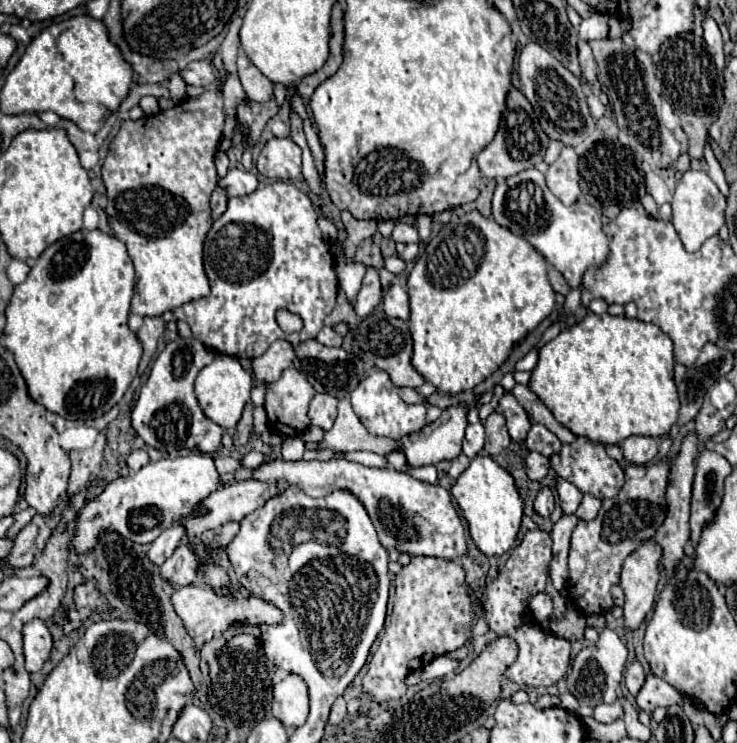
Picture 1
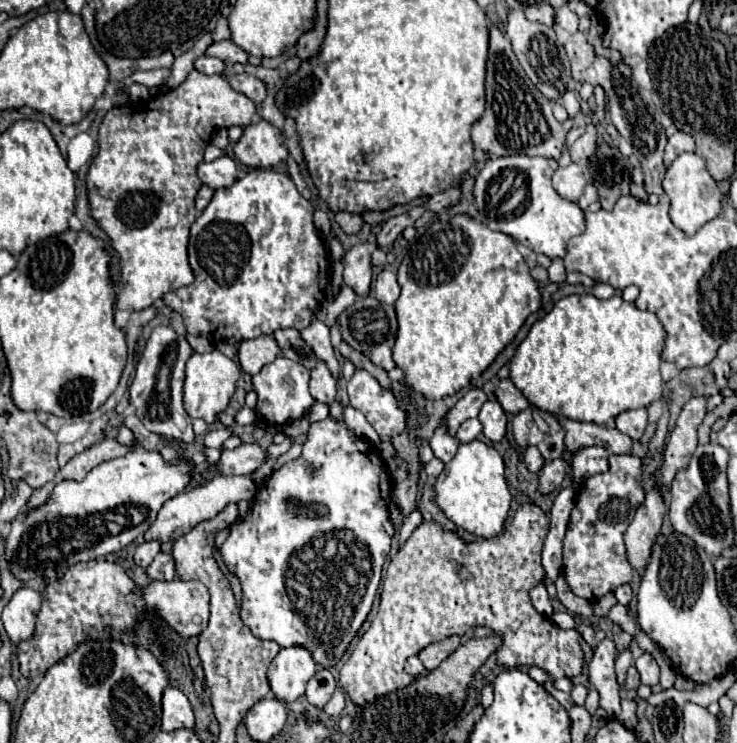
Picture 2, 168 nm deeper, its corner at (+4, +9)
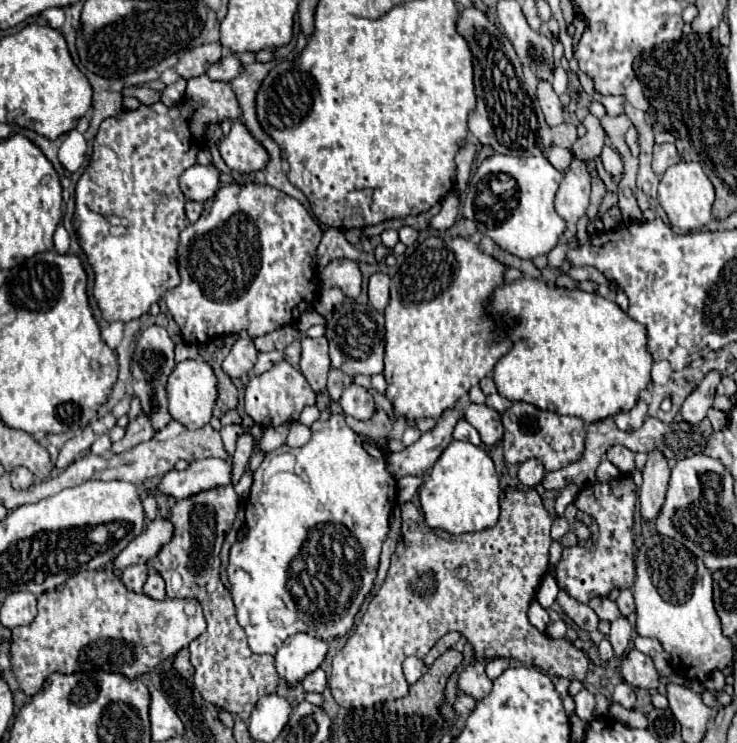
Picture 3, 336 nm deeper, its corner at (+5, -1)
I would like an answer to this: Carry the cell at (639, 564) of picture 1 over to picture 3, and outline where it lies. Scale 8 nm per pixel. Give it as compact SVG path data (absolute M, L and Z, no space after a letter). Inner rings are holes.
M654 449L648 453L648 461L642 469L642 487L640 487L640 513L644 519L656 519L660 513L660 507L664 505L668 479L670 479L670 467L660 449Z

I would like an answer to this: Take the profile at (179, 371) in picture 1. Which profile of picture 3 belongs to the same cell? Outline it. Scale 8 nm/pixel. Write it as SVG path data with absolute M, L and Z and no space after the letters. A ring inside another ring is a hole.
M158 325L146 327L140 333L134 353L132 353L132 377L134 377L132 387L134 387L134 393L140 397L142 411L148 411L154 429L164 427L164 423L172 421L172 417L168 415L168 403L166 403L166 381L174 365L176 365L174 363L174 343L168 337L166 329Z

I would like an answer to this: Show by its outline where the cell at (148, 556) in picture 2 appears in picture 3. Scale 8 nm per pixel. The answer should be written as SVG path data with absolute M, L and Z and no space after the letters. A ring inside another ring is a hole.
M144 563L140 565L132 565L132 567L126 567L122 573L120 573L120 581L126 585L126 589L134 591L134 593L142 593L142 585L148 577L148 567Z

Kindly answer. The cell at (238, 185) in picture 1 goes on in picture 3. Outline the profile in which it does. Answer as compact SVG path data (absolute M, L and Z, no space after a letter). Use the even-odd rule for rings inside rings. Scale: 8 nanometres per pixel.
M192 165L180 175L180 189L186 199L206 201L218 191L218 169L214 165Z

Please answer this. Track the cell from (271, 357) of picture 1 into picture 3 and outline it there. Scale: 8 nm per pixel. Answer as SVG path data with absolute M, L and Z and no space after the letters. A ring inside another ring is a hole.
M248 337L236 339L230 353L222 361L222 371L230 379L242 379L250 371L252 363L256 363L256 355L258 355L258 351L256 351L252 339L248 339Z

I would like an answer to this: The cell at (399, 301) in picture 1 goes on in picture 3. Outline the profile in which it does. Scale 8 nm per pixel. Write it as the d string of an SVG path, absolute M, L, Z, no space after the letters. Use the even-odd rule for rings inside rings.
M374 273L370 275L370 281L368 281L368 299L370 299L370 305L376 309L376 311L384 311L384 307L388 305L388 299L390 299L390 277L384 275L384 273Z

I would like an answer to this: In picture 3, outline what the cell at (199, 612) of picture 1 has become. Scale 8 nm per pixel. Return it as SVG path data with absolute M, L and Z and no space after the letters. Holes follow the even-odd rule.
M110 569L74 575L60 591L46 591L38 597L38 613L30 625L12 629L12 675L28 697L36 695L42 689L44 679L52 673L70 675L78 671L108 671L120 673L126 679L136 679L152 671L164 659L174 657L180 649L188 647L190 641L204 633L206 621L202 617L202 609L196 605L194 613L188 613L190 603L190 599L154 601L144 593L128 591Z

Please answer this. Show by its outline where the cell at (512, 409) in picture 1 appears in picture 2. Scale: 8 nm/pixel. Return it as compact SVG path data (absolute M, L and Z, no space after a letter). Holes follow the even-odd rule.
M471 389L463 399L459 399L459 403L447 413L447 417L443 419L443 423L449 427L449 433L455 435L457 427L471 417L477 417L481 411L481 405L487 401L497 401L495 393L487 395L483 389Z

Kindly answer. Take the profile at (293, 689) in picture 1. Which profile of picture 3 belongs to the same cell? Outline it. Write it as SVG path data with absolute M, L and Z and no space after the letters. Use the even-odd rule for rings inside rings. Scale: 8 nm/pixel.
M294 633L290 635L280 651L276 653L276 669L280 677L288 681L288 685L296 685L308 671L320 667L328 653L328 643L310 633Z

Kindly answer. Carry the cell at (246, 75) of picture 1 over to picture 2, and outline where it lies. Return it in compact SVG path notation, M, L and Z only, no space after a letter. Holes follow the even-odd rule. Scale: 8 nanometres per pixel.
M219 41L207 47L205 55L217 57L221 61L227 63L247 63L249 61L249 53L245 53L243 49L237 49L237 45L233 45L233 41Z

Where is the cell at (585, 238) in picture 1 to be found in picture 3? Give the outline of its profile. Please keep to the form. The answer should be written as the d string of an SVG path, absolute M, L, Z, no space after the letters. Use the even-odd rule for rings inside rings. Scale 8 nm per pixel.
M494 153L478 165L468 181L462 207L464 217L474 221L478 231L486 233L500 249L520 259L546 255L566 229L564 219L560 219L552 203L552 191L558 189L560 179L562 173L542 155L512 157Z

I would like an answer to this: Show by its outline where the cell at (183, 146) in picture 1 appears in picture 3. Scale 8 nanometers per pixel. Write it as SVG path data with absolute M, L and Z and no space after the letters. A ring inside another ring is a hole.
M200 75L200 77L192 77L188 79L188 87L186 87L186 97L182 103L174 105L174 107L166 107L164 103L154 103L150 107L146 105L140 105L138 109L134 111L124 111L120 115L114 115L114 117L108 117L102 121L98 133L96 133L96 139L94 139L94 147L92 147L92 157L90 157L90 163L86 167L86 171L82 173L82 177L78 179L76 183L76 209L74 209L74 219L72 219L72 225L74 225L74 231L78 235L78 245L80 249L84 251L92 271L94 271L94 299L100 307L100 313L102 317L108 321L108 323L114 323L114 321L132 321L132 319L138 319L140 315L148 313L150 305L156 303L164 291L176 287L176 283L180 283L180 275L178 275L178 267L176 267L176 247L178 247L178 235L180 231L188 225L188 219L186 219L186 213L184 213L184 195L180 191L180 183L178 183L178 177L180 177L180 171L196 165L196 153L200 149L200 143L204 147L204 129L208 123L220 123L222 119L240 119L242 117L242 111L240 111L240 105L236 101L236 95L234 91L230 89L228 83L224 81L212 81L208 79L208 75ZM110 225L122 225L124 227L124 233L118 235L118 237L112 237L110 235Z

